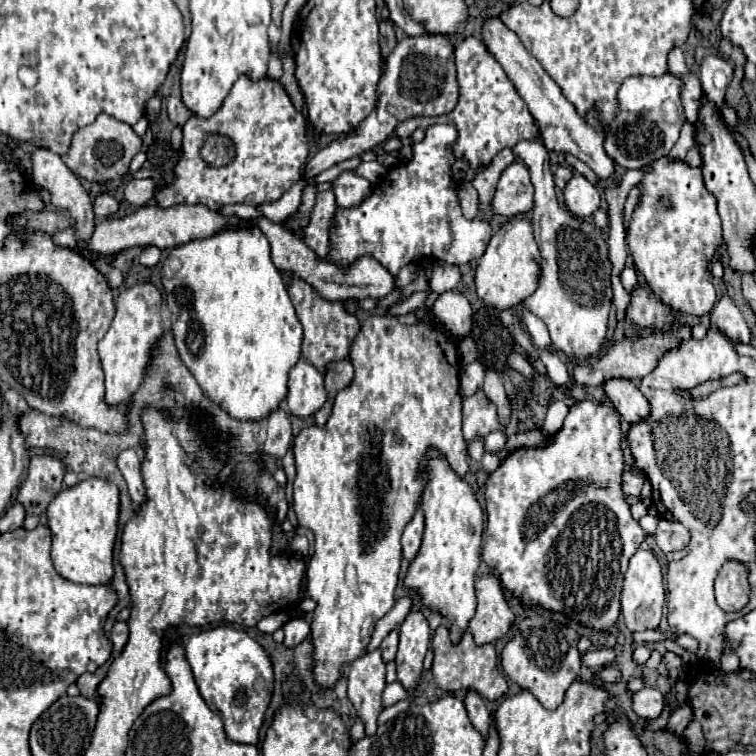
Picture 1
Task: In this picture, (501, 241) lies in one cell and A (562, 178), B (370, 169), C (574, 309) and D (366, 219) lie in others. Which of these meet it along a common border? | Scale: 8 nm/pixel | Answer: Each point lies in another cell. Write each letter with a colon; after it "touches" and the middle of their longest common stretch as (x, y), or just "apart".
A: apart
B: apart
C: touches (539, 261)
D: touches (485, 247)

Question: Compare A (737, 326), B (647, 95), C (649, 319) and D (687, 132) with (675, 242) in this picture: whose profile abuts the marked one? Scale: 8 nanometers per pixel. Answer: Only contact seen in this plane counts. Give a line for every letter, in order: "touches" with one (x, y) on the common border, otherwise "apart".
A: touches (713, 306)
B: touches (654, 160)
C: touches (658, 298)
D: touches (675, 159)

